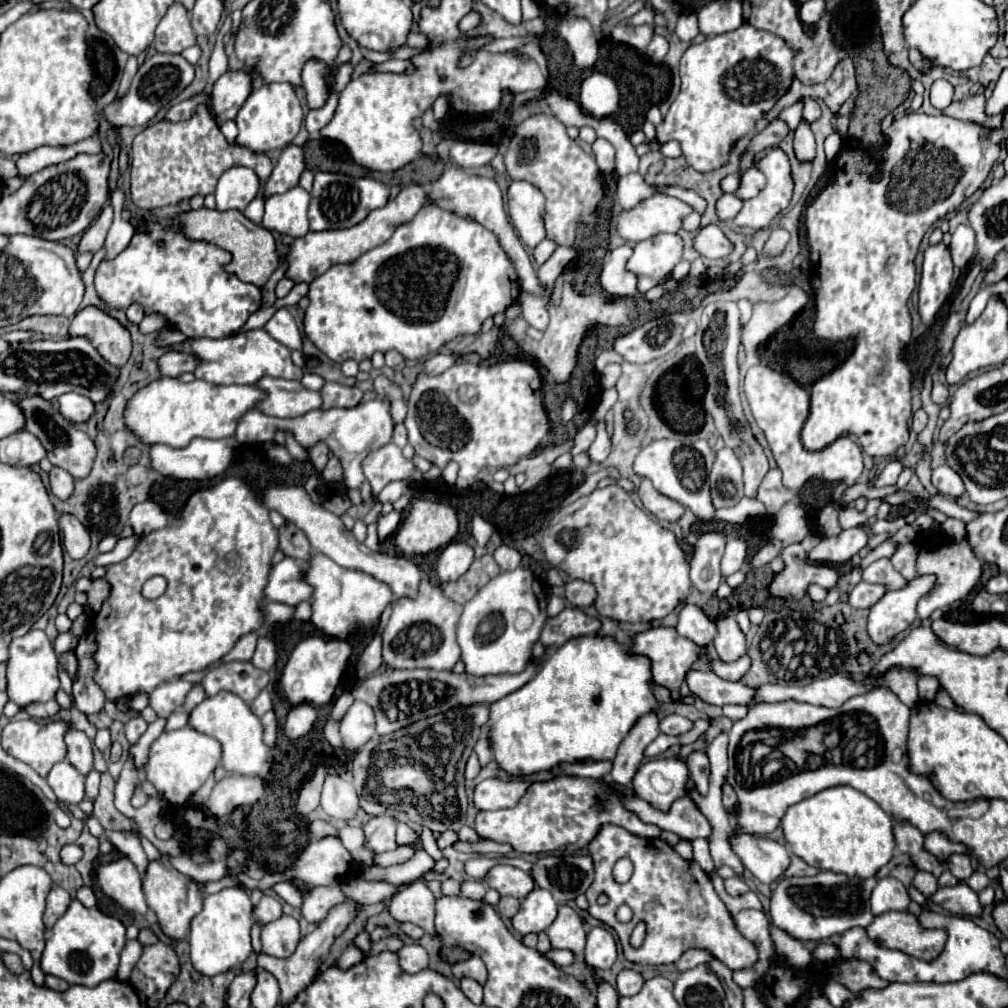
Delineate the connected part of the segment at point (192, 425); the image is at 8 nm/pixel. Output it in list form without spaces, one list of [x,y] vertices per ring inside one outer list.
[[[161,377],[141,387],[125,405],[125,427],[141,443],[163,443],[169,447],[187,447],[195,437],[225,439],[235,435],[235,423],[243,411],[253,409],[263,399],[263,391],[251,385],[215,385],[203,379],[183,383],[173,377]]]

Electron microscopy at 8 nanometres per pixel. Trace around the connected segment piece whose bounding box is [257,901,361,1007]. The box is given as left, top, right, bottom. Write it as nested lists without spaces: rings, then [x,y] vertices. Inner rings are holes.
[[[343,901],[343,903],[335,905],[327,913],[327,917],[317,925],[317,929],[299,941],[297,951],[291,957],[287,957],[287,959],[277,959],[277,957],[263,955],[263,953],[257,957],[259,967],[263,967],[265,971],[271,971],[277,977],[277,981],[281,985],[281,1005],[283,1007],[291,1005],[297,999],[297,995],[315,979],[315,975],[319,973],[321,963],[329,957],[329,949],[331,949],[333,941],[337,939],[337,935],[341,935],[349,927],[349,923],[357,917],[359,909],[361,909],[361,905],[357,901]]]

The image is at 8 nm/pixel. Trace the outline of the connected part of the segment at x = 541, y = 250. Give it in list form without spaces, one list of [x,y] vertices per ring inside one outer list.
[[[545,239],[545,241],[541,241],[541,245],[535,249],[535,261],[541,265],[553,251],[557,249],[557,243],[555,241],[551,241],[551,239]]]

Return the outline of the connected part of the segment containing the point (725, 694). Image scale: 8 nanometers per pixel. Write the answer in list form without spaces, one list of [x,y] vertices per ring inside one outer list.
[[[689,671],[687,673],[687,683],[693,695],[703,699],[705,703],[711,705],[749,705],[755,697],[753,687],[743,685],[741,681],[727,681],[717,677],[713,671]]]

